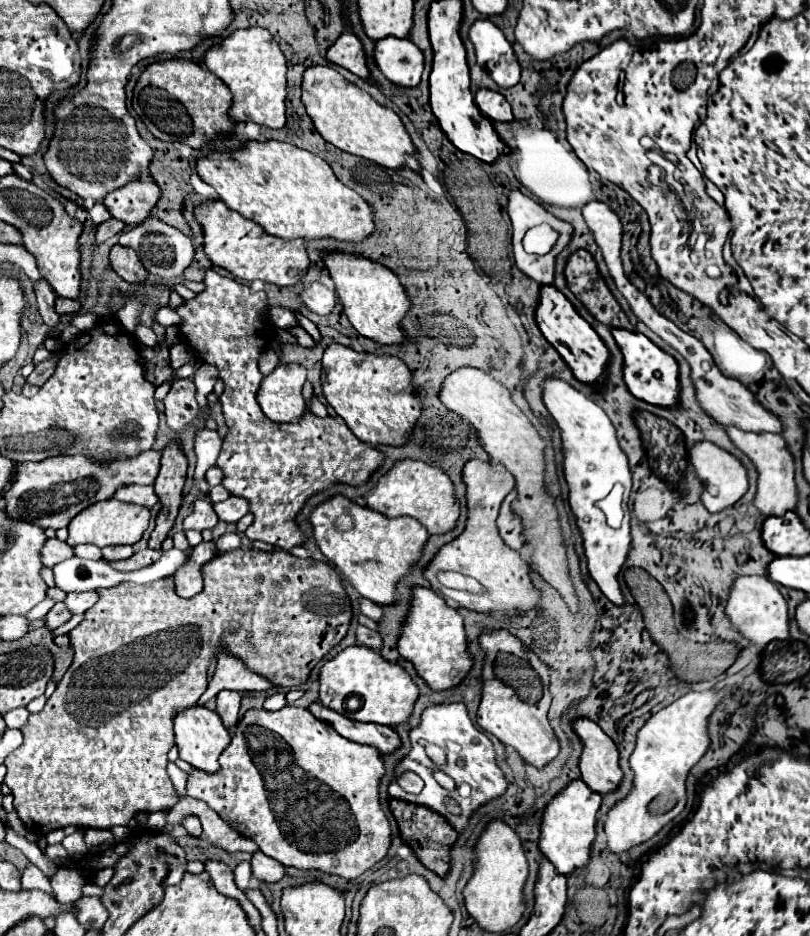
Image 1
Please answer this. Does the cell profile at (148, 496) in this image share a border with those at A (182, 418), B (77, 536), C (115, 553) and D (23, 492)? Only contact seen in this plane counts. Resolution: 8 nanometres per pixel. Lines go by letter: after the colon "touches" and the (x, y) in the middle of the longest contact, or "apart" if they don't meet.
A: apart
B: touches (130, 502)
C: apart
D: touches (130, 483)

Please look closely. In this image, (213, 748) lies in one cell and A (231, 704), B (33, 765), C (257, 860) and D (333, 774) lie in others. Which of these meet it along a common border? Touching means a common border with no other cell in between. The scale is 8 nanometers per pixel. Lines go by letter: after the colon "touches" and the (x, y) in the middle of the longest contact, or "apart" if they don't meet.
A: touches (221, 720)
B: touches (173, 721)
C: apart
D: touches (219, 760)

